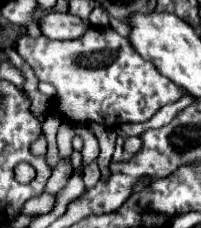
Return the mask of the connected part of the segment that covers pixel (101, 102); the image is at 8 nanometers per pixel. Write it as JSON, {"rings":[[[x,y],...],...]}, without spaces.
{"rings":[[[88,28],[88,32],[76,40],[50,40],[46,36],[40,38],[20,38],[18,54],[34,68],[38,80],[52,82],[56,86],[56,96],[52,100],[52,110],[64,122],[100,122],[108,128],[116,128],[122,122],[146,122],[150,120],[162,106],[172,104],[184,96],[184,88],[176,88],[172,80],[156,72],[154,64],[140,58],[136,50],[130,48],[130,42],[120,36],[114,28]]]}

